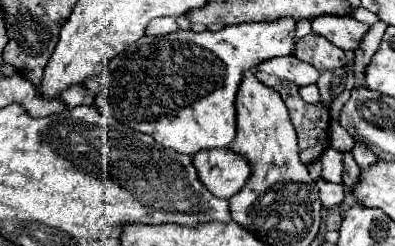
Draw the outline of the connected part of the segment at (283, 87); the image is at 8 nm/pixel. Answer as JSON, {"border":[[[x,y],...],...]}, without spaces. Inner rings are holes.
{"border":[[[341,68],[341,70],[335,70],[335,72],[321,72],[321,104],[305,104],[303,98],[299,96],[299,92],[297,92],[297,86],[293,82],[283,82],[277,76],[269,76],[269,74],[263,74],[263,72],[255,72],[255,76],[263,84],[275,88],[281,94],[283,102],[287,104],[291,122],[293,122],[293,126],[297,130],[297,136],[299,136],[299,150],[301,150],[299,156],[301,156],[301,162],[303,164],[309,164],[309,162],[317,160],[329,148],[329,110],[327,110],[327,106],[331,102],[331,82],[333,82],[335,74],[345,76],[345,70]]]}

